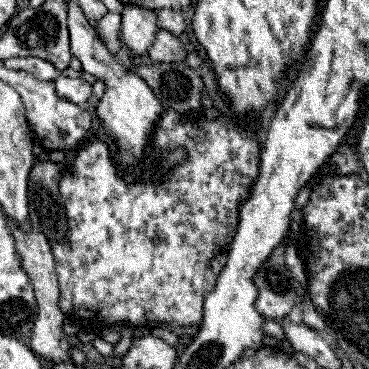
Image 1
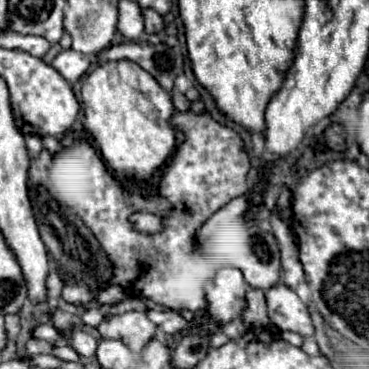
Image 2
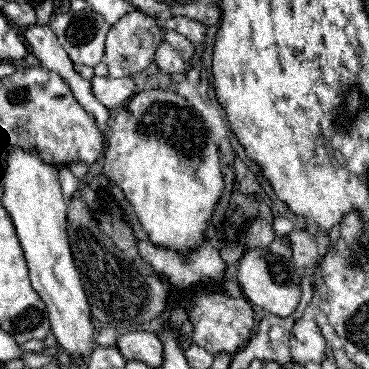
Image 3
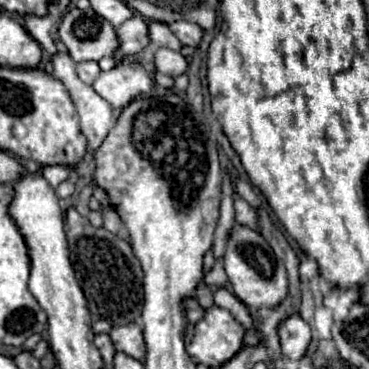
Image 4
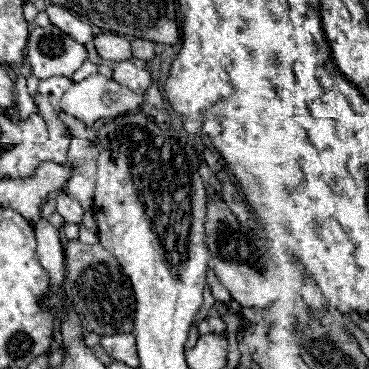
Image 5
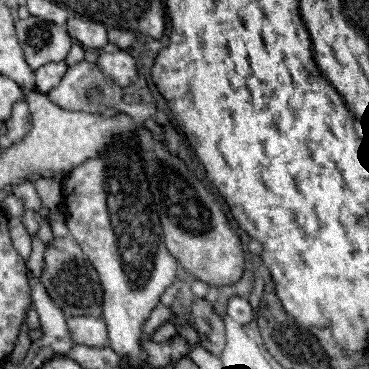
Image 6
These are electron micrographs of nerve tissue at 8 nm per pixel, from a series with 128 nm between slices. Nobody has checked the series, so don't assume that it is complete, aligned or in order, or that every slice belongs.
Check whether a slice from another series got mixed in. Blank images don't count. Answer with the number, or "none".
none

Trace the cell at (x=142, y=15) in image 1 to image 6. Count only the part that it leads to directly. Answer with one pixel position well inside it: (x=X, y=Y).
(x=121, y=67)

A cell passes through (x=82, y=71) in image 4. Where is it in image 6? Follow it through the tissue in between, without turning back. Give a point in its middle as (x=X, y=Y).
(x=50, y=76)

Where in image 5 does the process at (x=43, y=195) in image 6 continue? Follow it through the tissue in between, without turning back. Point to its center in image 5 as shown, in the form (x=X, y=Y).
(x=82, y=153)

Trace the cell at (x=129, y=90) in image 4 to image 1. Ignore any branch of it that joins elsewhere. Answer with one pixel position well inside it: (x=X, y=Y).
(x=79, y=91)

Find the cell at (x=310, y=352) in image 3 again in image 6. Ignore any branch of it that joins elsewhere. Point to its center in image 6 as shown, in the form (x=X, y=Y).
(x=239, y=310)

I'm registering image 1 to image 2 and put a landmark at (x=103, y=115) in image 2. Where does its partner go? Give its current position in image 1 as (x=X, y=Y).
(x=113, y=137)

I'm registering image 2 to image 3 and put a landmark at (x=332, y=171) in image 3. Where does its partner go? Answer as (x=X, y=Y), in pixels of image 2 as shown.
(x=299, y=134)

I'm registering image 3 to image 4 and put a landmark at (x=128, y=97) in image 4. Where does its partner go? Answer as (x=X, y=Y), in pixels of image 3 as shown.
(x=129, y=96)

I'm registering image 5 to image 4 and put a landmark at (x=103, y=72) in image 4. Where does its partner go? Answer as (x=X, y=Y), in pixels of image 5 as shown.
(x=65, y=89)

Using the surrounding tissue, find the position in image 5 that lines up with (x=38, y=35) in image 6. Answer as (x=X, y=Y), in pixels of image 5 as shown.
(x=56, y=44)

